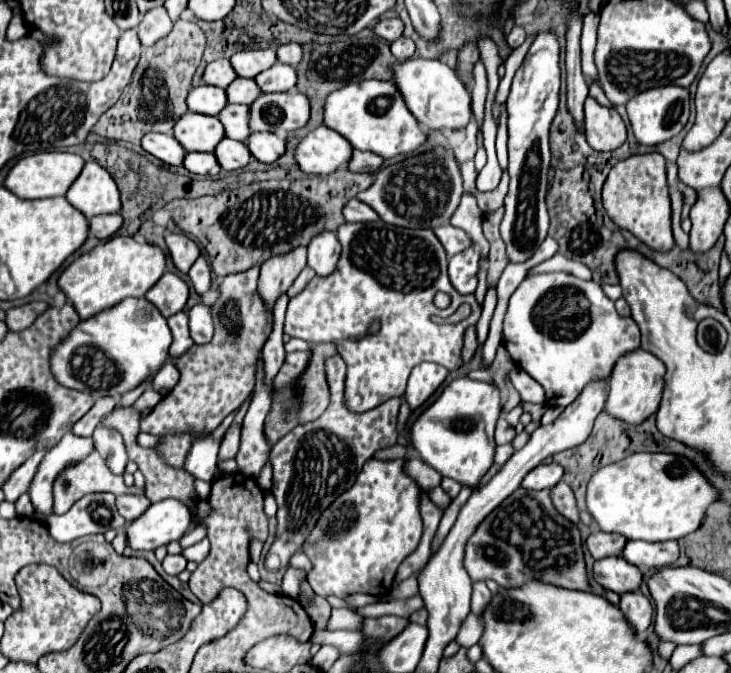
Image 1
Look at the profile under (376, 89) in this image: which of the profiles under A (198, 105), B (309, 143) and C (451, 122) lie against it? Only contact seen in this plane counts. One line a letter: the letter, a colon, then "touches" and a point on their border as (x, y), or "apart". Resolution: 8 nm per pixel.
A: apart
B: touches (339, 134)
C: touches (406, 105)

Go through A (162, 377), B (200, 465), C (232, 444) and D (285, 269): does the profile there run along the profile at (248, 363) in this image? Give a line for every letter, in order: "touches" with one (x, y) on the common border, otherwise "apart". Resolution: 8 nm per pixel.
A: touches (178, 376)
B: touches (219, 424)
C: touches (246, 398)
D: touches (259, 291)

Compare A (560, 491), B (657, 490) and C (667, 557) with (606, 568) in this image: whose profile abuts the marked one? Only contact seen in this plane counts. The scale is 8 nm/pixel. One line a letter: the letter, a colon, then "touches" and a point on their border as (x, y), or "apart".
A: apart
B: apart
C: touches (630, 562)

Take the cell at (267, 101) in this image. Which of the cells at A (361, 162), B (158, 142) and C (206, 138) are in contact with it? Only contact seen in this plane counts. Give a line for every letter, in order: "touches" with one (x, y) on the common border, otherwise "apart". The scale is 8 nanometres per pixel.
A: apart
B: apart
C: apart

